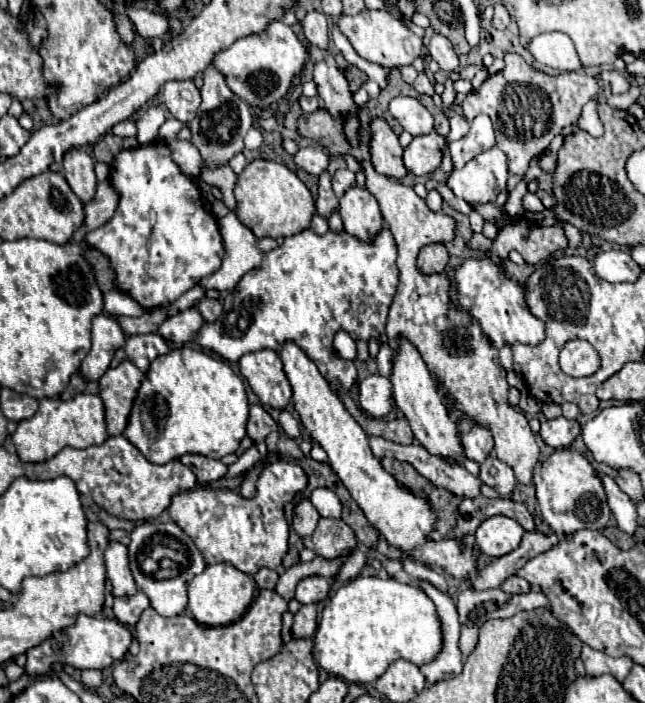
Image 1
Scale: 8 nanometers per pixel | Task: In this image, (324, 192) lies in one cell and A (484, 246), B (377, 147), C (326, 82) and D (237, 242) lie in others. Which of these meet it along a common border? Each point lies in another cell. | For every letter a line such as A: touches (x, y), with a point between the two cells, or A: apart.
A: apart
B: apart
C: apart
D: apart

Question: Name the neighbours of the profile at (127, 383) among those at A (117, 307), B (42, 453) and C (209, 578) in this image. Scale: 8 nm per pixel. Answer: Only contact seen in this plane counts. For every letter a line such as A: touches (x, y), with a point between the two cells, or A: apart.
A: apart
B: touches (104, 415)
C: apart

